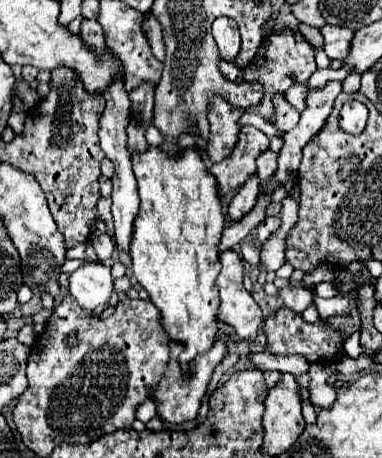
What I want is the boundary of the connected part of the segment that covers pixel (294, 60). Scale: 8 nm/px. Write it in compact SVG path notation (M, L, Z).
M284 30L284 32L272 32L272 36L264 38L262 40L262 46L266 48L266 54L264 54L264 64L262 66L256 66L254 62L250 62L248 66L242 68L242 78L246 82L252 82L252 80L258 80L262 82L264 86L264 96L268 94L270 98L262 100L260 106L252 108L256 114L260 114L264 120L268 122L274 122L274 104L272 104L272 96L274 94L280 94L284 96L284 92L296 84L296 82L308 82L308 78L316 72L316 62L314 62L314 46L300 34L300 32L294 32L294 30Z

